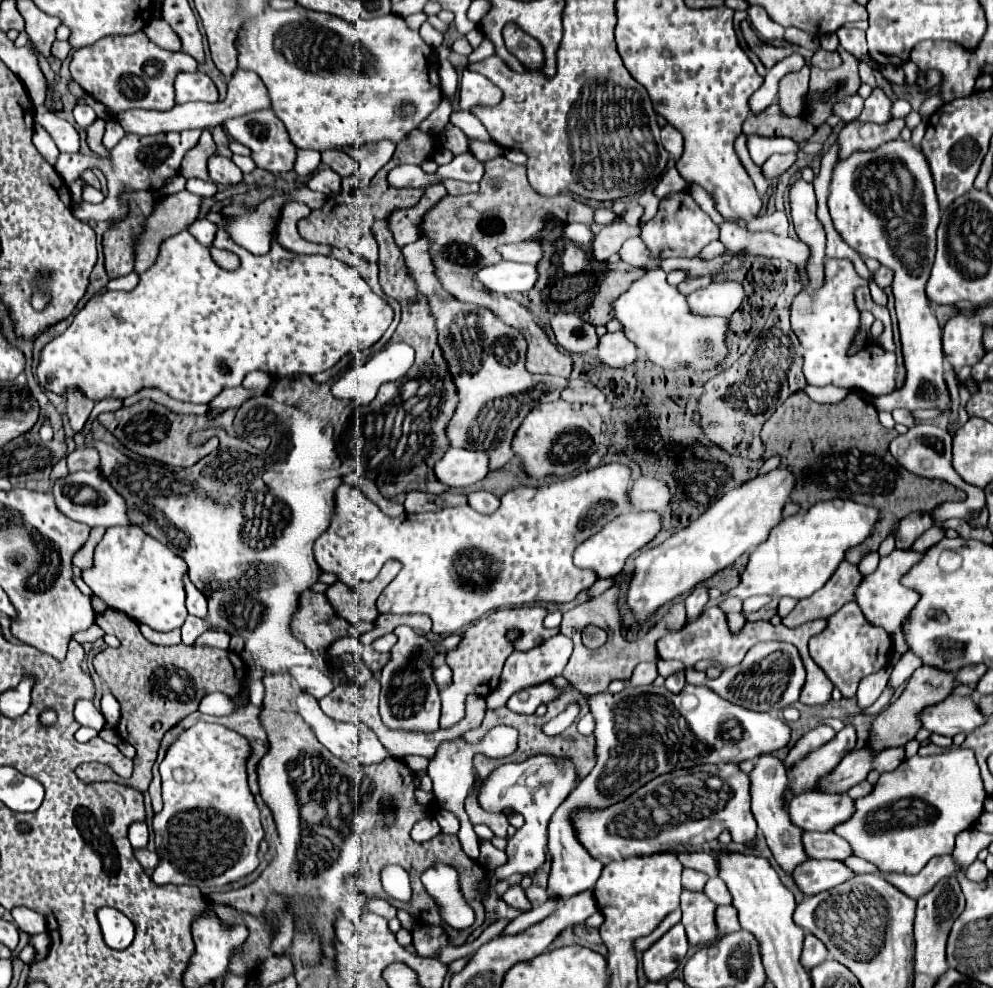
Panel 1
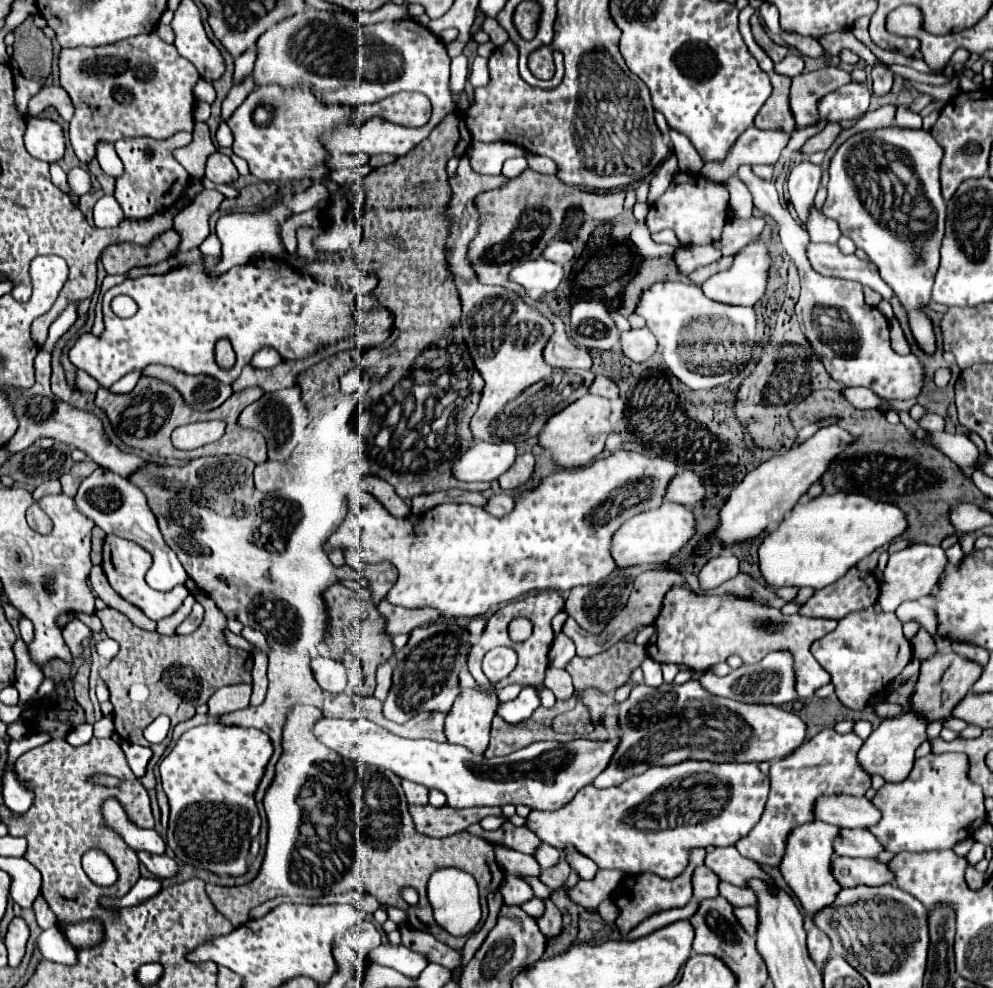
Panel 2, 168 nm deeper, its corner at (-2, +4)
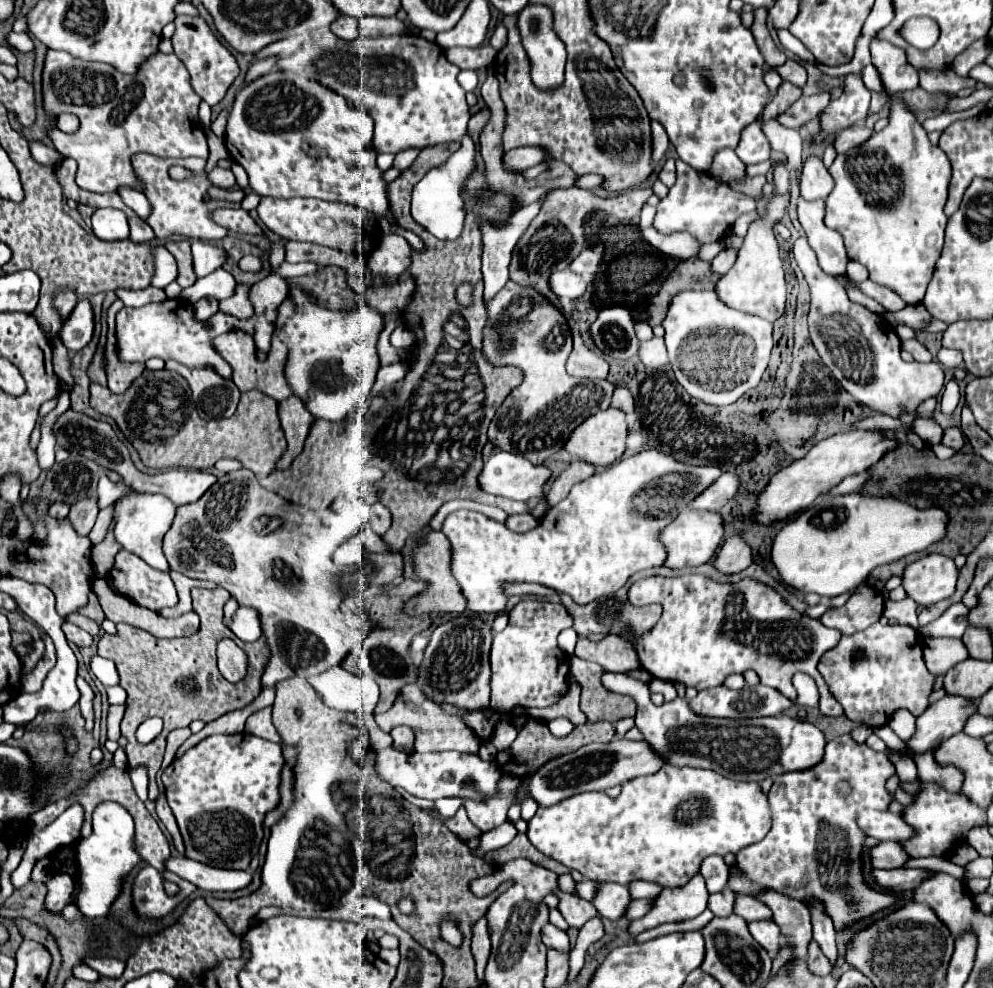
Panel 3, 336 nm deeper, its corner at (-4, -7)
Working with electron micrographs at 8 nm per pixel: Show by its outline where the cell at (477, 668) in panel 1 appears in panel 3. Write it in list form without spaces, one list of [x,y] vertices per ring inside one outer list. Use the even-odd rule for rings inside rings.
[[[521,600],[511,612],[509,612],[509,626],[495,634],[493,648],[491,648],[491,708],[497,712],[509,712],[513,706],[533,706],[533,708],[547,708],[557,704],[565,692],[569,690],[567,678],[569,678],[569,658],[559,650],[557,636],[561,630],[571,628],[573,618],[565,610],[563,604],[553,602],[539,602],[539,600]]]

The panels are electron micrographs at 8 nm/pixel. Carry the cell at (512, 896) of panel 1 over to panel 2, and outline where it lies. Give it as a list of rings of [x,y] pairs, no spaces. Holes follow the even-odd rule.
[[[533,897],[533,899],[525,901],[525,903],[521,903],[519,907],[521,907],[527,915],[531,915],[531,917],[541,917],[541,915],[543,915],[543,901],[537,899],[537,897]]]

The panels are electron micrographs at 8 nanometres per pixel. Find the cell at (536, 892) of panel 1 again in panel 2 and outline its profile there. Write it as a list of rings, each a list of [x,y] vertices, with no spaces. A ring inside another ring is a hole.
[[[543,899],[543,903],[545,903],[545,913],[539,919],[539,927],[547,935],[547,939],[553,939],[555,935],[561,933],[561,911],[555,907],[551,899]]]

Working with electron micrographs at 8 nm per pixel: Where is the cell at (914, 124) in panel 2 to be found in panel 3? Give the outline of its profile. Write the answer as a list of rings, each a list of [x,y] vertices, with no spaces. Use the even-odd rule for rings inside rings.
[[[967,110],[967,112],[951,112],[951,114],[941,114],[937,118],[929,118],[923,122],[923,128],[927,132],[933,132],[933,130],[945,130],[949,124],[953,124],[955,120],[965,120],[965,118],[971,118],[975,116],[975,110]]]

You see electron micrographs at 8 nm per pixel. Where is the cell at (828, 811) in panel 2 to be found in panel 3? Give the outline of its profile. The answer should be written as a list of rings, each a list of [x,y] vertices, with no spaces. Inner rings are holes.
[[[861,810],[857,824],[861,830],[865,830],[871,838],[877,840],[909,840],[913,834],[917,834],[903,818],[901,814],[893,812],[879,812],[879,810]]]

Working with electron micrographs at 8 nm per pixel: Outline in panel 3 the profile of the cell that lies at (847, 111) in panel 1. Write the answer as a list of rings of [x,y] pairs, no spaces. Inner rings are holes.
[[[847,74],[845,92],[821,114],[821,134],[817,140],[823,140],[827,134],[835,134],[853,124],[861,124],[869,114],[869,100],[871,92],[865,88],[861,74]]]

